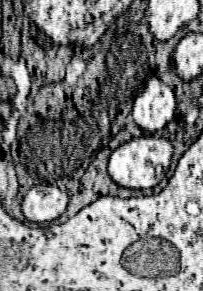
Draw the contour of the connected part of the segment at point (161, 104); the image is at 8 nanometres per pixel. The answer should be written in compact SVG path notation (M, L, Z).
M151 76L145 84L145 90L135 98L131 116L135 124L147 134L163 130L175 116L173 90L159 78Z

